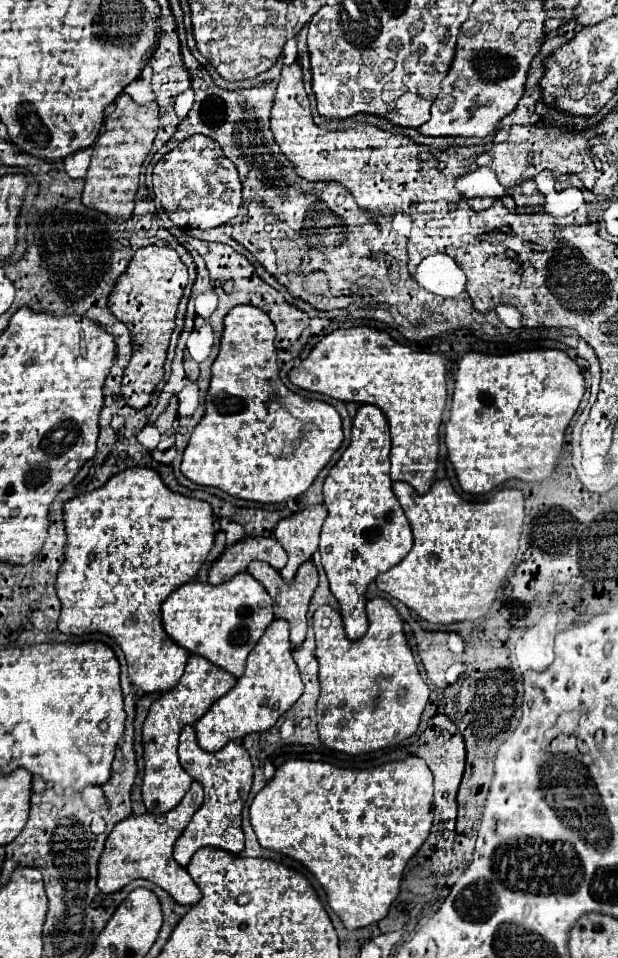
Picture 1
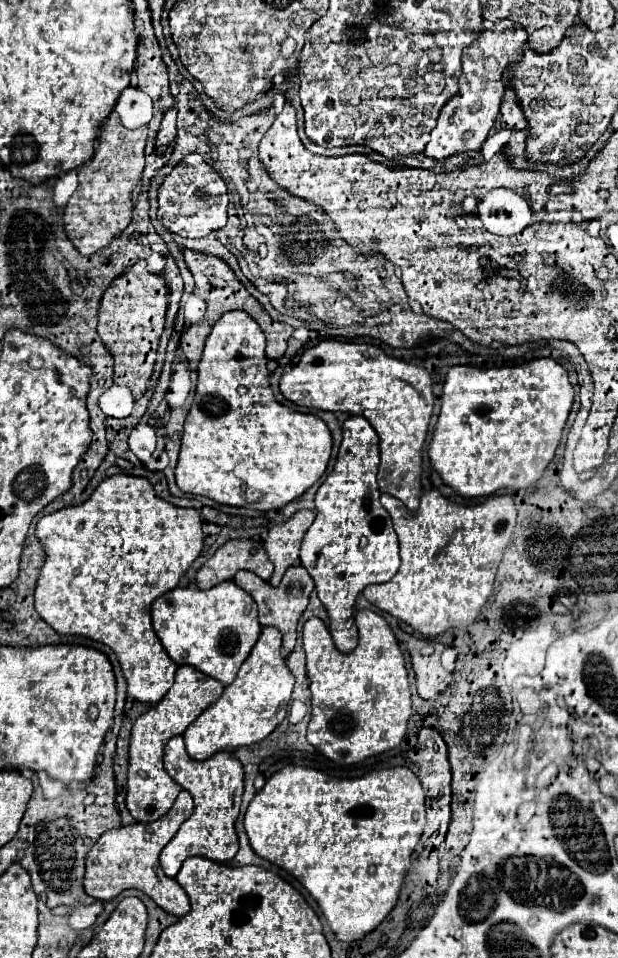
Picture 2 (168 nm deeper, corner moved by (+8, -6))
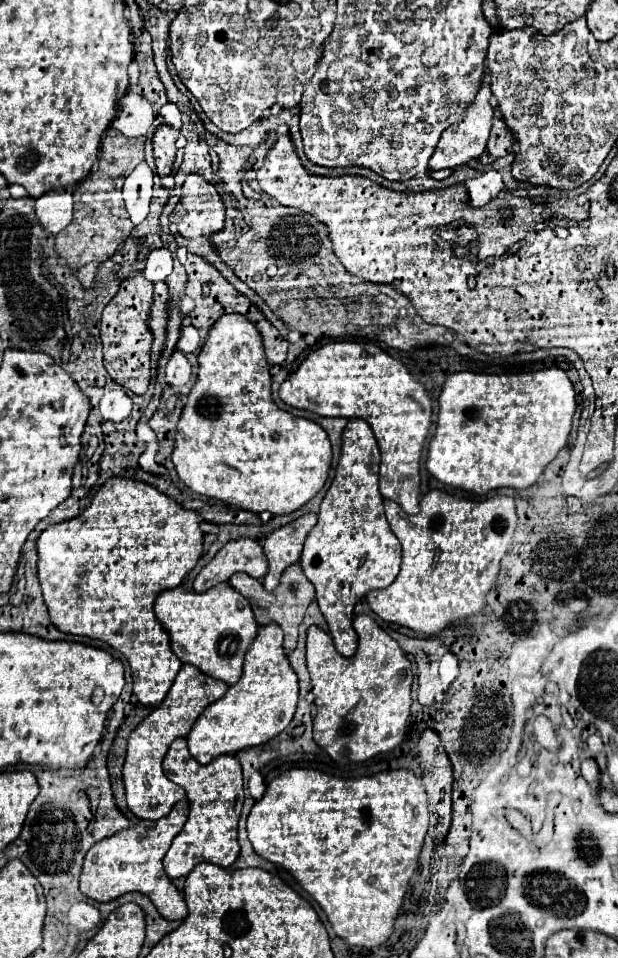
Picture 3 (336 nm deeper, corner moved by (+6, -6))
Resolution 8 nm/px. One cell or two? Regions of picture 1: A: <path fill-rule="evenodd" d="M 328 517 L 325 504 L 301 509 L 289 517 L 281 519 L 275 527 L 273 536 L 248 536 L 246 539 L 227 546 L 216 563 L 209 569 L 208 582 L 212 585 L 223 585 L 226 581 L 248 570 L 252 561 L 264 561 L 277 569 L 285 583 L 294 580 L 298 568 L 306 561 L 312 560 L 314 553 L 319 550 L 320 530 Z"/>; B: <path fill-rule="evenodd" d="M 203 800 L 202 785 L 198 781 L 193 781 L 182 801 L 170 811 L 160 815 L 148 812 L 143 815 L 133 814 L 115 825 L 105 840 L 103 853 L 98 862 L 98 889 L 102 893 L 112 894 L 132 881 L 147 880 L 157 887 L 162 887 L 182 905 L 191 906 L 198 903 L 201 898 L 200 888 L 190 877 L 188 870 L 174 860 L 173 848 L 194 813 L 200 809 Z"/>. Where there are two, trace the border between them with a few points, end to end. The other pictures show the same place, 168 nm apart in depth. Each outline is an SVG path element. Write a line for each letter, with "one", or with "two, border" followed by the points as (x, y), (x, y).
A: two, border (272, 536), (279, 542), (287, 555), (287, 560), (280, 571)
B: one

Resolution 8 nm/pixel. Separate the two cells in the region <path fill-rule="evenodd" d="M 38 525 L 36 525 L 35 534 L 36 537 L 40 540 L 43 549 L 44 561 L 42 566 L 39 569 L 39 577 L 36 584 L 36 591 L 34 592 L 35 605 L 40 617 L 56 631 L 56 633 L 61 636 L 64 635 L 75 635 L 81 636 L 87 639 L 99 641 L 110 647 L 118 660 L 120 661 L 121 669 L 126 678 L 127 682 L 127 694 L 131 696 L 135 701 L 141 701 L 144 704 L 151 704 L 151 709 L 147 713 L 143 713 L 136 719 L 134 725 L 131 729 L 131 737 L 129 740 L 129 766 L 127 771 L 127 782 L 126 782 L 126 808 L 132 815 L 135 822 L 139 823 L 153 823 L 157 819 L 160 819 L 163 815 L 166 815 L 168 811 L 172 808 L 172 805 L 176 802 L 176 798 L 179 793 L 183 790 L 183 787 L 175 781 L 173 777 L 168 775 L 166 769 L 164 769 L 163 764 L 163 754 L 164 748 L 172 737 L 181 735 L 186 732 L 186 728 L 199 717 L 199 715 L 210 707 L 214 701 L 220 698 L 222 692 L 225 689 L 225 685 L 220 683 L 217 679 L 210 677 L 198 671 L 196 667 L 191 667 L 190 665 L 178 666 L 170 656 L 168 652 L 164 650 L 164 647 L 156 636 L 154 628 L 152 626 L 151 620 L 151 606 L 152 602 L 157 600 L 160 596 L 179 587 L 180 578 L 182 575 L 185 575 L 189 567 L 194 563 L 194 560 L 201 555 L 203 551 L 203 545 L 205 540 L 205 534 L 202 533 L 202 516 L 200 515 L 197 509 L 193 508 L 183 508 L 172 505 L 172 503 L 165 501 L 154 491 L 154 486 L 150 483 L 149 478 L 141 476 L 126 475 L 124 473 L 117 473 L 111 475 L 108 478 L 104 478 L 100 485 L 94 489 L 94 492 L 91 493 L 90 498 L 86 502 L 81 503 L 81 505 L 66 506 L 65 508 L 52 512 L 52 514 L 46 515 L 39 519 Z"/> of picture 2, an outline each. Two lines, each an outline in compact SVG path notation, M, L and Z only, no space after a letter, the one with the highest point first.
M117 473L108 478L104 478L100 485L94 489L90 498L81 505L66 506L65 508L52 512L39 519L36 525L35 534L40 540L43 549L44 561L39 569L39 577L36 584L36 591L34 592L35 605L40 617L61 636L75 635L87 639L99 641L110 647L118 660L120 661L121 669L127 682L127 694L135 701L141 701L144 704L158 704L162 697L168 694L170 687L172 687L175 674L179 666L170 659L168 652L156 636L151 620L151 606L152 602L157 600L160 596L179 587L180 578L185 575L189 567L194 563L194 560L201 555L205 540L205 534L202 533L202 516L197 509L183 508L172 505L172 503L165 501L154 491L154 486L150 483L149 478L141 476L126 475L124 473Z
M184 664L176 671L174 683L168 694L136 719L129 740L125 800L126 808L135 822L153 823L170 811L183 787L164 769L164 748L172 737L183 736L186 728L220 698L224 689L225 685L217 679L198 671L196 667Z

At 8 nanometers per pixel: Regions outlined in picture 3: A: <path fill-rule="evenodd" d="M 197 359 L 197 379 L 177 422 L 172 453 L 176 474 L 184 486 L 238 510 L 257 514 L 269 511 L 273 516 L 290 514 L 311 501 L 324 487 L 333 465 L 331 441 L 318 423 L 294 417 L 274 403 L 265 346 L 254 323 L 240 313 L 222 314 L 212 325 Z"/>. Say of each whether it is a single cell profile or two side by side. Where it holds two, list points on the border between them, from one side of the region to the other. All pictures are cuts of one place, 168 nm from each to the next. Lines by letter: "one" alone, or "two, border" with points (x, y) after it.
A: one

